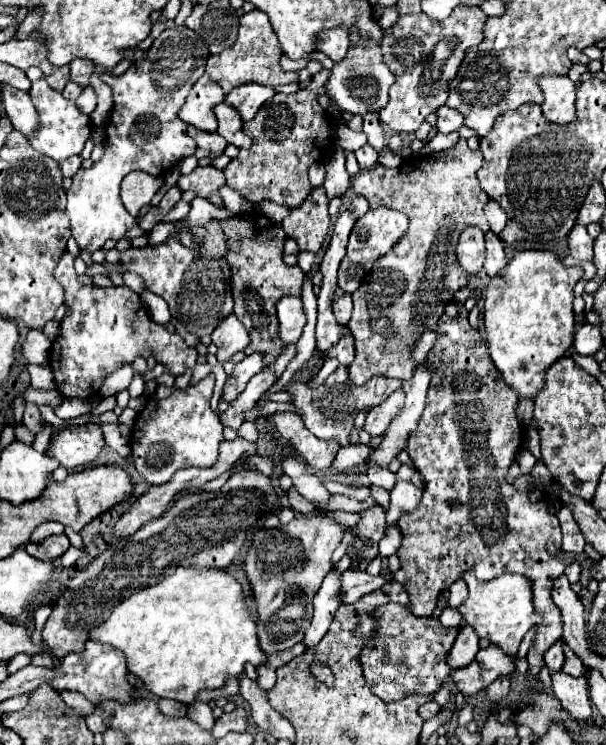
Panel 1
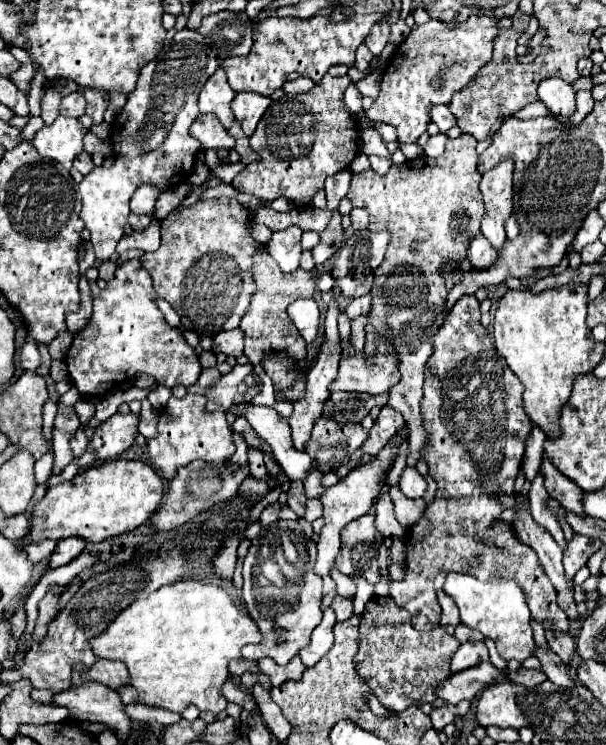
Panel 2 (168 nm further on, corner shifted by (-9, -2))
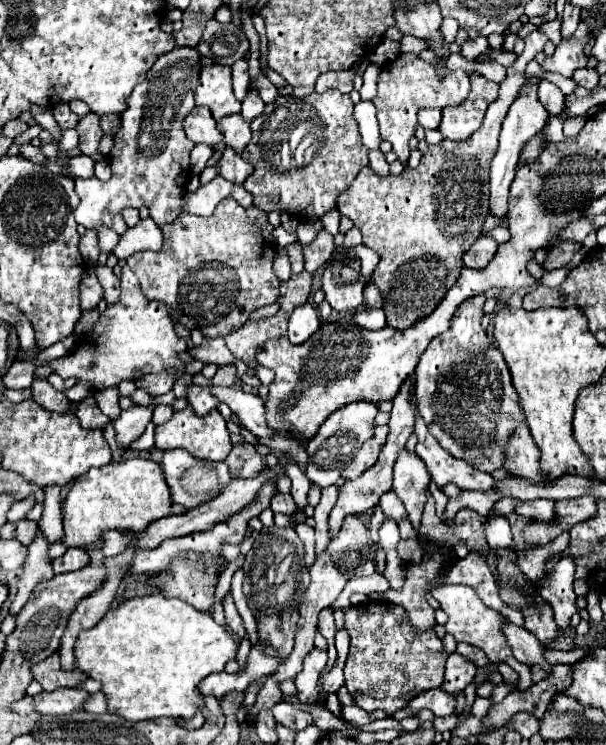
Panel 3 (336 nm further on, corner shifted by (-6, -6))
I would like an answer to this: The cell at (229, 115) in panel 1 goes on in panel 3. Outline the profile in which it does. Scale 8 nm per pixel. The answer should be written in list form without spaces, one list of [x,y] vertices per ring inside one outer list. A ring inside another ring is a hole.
[[[226,146],[226,150],[222,152],[220,158],[220,176],[224,176],[230,182],[242,184],[248,176],[252,174],[252,166],[234,150],[230,150],[230,146]]]

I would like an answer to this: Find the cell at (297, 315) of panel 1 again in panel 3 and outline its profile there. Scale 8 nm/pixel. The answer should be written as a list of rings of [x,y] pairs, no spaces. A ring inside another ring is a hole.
[[[306,302],[302,306],[296,306],[294,312],[290,314],[290,322],[288,322],[288,340],[292,344],[302,344],[306,342],[316,330],[320,328],[320,318],[316,308]]]

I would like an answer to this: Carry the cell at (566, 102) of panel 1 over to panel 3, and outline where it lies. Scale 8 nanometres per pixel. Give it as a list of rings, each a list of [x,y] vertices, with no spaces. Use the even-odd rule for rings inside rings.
[[[542,80],[540,86],[538,86],[538,96],[540,96],[540,102],[542,106],[548,110],[548,114],[556,116],[564,110],[564,102],[566,102],[566,96],[560,92],[560,88],[548,80]]]

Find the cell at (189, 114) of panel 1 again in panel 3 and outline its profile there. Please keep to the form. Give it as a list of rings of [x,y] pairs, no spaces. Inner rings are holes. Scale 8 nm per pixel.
[[[206,66],[200,72],[196,88],[196,106],[210,108],[214,120],[240,112],[240,100],[232,90],[232,74],[228,66]]]

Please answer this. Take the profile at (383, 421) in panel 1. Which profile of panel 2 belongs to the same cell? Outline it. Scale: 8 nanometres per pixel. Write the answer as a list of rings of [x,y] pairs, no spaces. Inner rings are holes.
[[[385,406],[381,410],[381,414],[377,416],[373,428],[369,430],[369,438],[365,440],[365,444],[359,448],[363,454],[369,454],[371,458],[375,458],[379,454],[379,450],[389,444],[389,440],[395,436],[395,432],[405,424],[403,416],[393,410],[391,406]]]

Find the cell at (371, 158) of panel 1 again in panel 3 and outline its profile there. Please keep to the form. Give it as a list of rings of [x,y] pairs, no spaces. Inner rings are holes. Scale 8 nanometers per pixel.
[[[380,150],[370,152],[370,168],[378,174],[378,176],[386,176],[388,174],[388,162],[384,158],[384,154]]]

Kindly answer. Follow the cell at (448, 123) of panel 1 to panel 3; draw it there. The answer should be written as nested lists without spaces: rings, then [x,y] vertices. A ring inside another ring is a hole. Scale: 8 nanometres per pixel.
[[[426,108],[418,112],[418,122],[422,128],[438,128],[442,122],[442,110],[440,108]]]

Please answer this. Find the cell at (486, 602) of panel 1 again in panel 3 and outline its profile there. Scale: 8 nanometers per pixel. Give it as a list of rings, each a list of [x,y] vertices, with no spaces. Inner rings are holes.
[[[458,584],[458,586],[438,586],[438,588],[432,592],[432,596],[440,602],[440,608],[450,616],[448,622],[446,622],[446,632],[450,632],[450,634],[456,638],[456,642],[468,642],[468,644],[474,644],[474,646],[482,648],[494,664],[498,664],[498,662],[510,664],[510,666],[518,672],[518,676],[520,676],[518,690],[528,690],[528,688],[530,688],[530,684],[532,684],[532,682],[530,682],[530,668],[528,668],[526,664],[518,662],[518,660],[512,656],[510,646],[508,646],[508,642],[506,642],[506,636],[502,634],[502,624],[504,624],[504,626],[508,624],[508,618],[506,618],[502,612],[488,608],[488,606],[478,598],[478,594],[476,594],[474,588],[462,586],[462,584]]]

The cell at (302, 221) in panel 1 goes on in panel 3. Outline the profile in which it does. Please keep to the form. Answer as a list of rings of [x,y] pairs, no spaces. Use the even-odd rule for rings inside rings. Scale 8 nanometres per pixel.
[[[320,230],[316,240],[310,246],[304,246],[304,260],[306,260],[306,270],[316,272],[322,268],[334,254],[334,236],[326,230]]]

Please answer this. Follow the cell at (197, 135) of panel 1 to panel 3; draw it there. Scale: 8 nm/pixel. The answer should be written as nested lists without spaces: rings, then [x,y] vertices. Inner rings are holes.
[[[194,108],[184,120],[186,136],[196,144],[218,144],[222,142],[222,132],[216,128],[216,120],[212,118],[208,108]]]

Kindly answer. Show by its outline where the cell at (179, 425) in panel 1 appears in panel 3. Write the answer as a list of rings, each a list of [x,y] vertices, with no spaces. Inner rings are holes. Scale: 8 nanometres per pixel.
[[[188,406],[184,410],[174,412],[174,416],[166,424],[156,426],[156,448],[162,452],[184,448],[190,454],[194,454],[194,458],[218,462],[218,460],[226,460],[226,456],[232,450],[232,442],[230,442],[230,432],[226,428],[226,420],[220,416],[218,410],[212,410],[208,416],[198,416]]]

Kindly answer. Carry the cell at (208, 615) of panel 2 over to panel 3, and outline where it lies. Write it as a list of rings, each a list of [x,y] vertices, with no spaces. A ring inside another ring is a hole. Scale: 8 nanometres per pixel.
[[[152,594],[112,606],[94,628],[84,630],[76,642],[76,666],[102,682],[102,692],[108,696],[108,710],[112,714],[128,720],[150,720],[160,716],[192,718],[204,708],[204,696],[198,690],[198,684],[208,674],[222,672],[226,662],[236,658],[238,646],[234,634],[218,624],[210,612],[196,610],[180,598]]]

